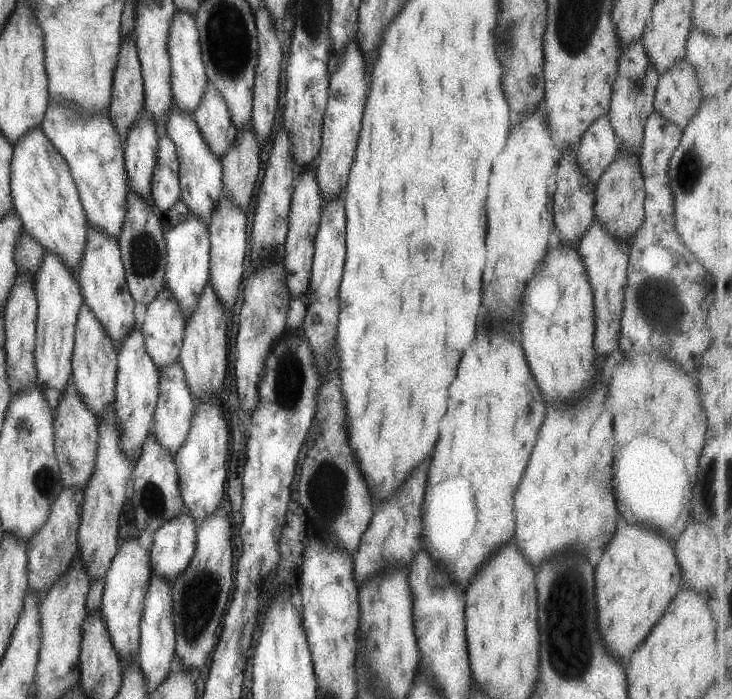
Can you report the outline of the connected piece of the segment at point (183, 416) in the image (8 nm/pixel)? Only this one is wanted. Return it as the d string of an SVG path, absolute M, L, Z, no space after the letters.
M179 360L162 367L159 375L159 398L150 424L150 433L153 433L159 439L159 442L172 455L175 455L180 446L184 444L184 440L186 440L190 431L195 400L192 397L184 368Z

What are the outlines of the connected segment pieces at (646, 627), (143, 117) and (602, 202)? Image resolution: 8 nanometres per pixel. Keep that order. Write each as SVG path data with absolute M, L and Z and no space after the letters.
M624 518L618 520L616 534L606 544L602 552L602 560L596 566L596 598L598 598L600 632L604 636L604 644L608 644L610 652L615 657L627 663L630 655L644 643L672 598L679 592L682 580L683 575L675 552L674 539L664 537L652 527L637 523L630 524Z
M144 105L139 117L127 131L124 157L129 188L151 201L151 181L156 167L157 141L157 124Z
M620 151L595 184L596 203L594 214L613 235L631 246L631 238L644 219L645 183L641 174L639 156L636 153Z

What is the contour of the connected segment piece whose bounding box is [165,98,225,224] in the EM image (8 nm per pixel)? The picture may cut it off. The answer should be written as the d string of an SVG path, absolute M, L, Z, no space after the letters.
M172 98L165 112L165 132L175 145L179 157L179 184L183 202L208 224L224 192L223 165L204 139L192 113L179 109Z

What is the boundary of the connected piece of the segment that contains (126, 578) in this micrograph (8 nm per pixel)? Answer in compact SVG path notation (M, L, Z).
M126 539L119 546L111 566L105 573L105 590L100 610L105 615L112 645L121 656L123 666L126 666L139 650L140 622L145 608L144 600L150 580L154 575L150 556L151 549L142 548L138 539Z

